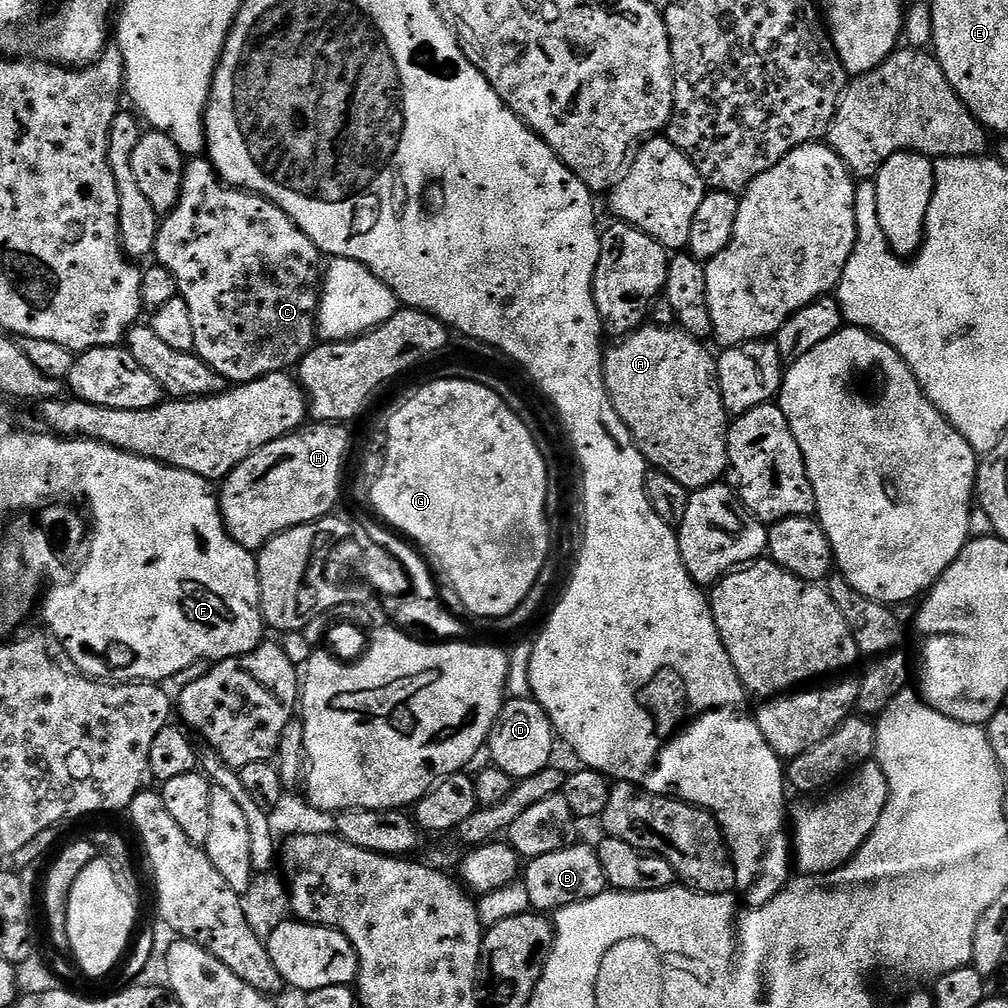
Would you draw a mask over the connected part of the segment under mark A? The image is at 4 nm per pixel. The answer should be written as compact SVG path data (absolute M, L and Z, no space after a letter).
M645 326L637 328L635 332L628 333L623 337L612 349L604 352L604 381L606 382L606 390L610 394L610 402L614 406L614 410L618 410L618 418L622 418L622 422L630 430L630 434L634 438L634 442L638 446L638 450L642 453L645 460L651 467L662 470L666 474L670 474L670 478L674 478L674 482L682 482L682 486L686 486L689 490L697 488L705 488L711 484L723 481L728 472L728 430L730 427L730 417L726 406L722 402L722 394L718 386L718 374L716 373L717 357L711 356L704 349L705 345L699 340L695 340L690 334L680 331L679 327L672 328L651 328Z

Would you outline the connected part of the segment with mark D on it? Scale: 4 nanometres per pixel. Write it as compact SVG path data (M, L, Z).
M509 699L504 709L498 714L496 724L488 735L486 752L492 755L491 763L506 774L510 774L513 781L519 782L538 774L538 770L546 770L553 763L552 751L558 745L558 737L552 731L552 723L542 710L537 700Z

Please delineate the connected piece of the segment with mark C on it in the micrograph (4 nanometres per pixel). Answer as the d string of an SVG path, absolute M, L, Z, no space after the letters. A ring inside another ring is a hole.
M192 158L184 166L184 182L180 191L180 201L172 212L161 219L154 260L165 268L177 284L178 294L190 306L190 319L194 322L194 346L196 355L206 362L226 382L233 385L248 384L251 380L262 378L266 374L288 372L295 369L318 340L318 317L320 314L320 294L322 291L322 253L308 235L299 228L274 202L270 202L257 192L246 192L224 183L216 173L216 167L207 158Z

